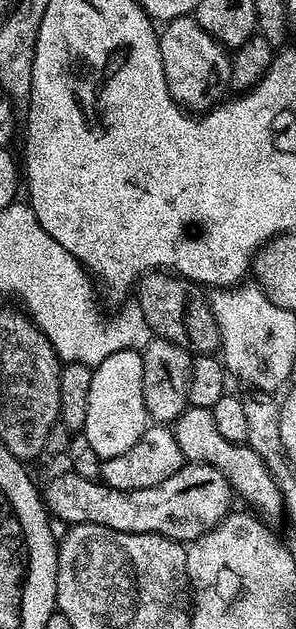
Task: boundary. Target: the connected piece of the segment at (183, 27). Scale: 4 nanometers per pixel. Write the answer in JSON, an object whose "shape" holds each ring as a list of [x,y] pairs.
{"shape":[[[194,16],[178,17],[166,22],[159,33],[159,50],[161,51],[161,67],[165,67],[165,83],[169,87],[169,95],[178,105],[198,115],[215,108],[228,96],[231,89],[231,53],[201,23],[195,21]]]}

